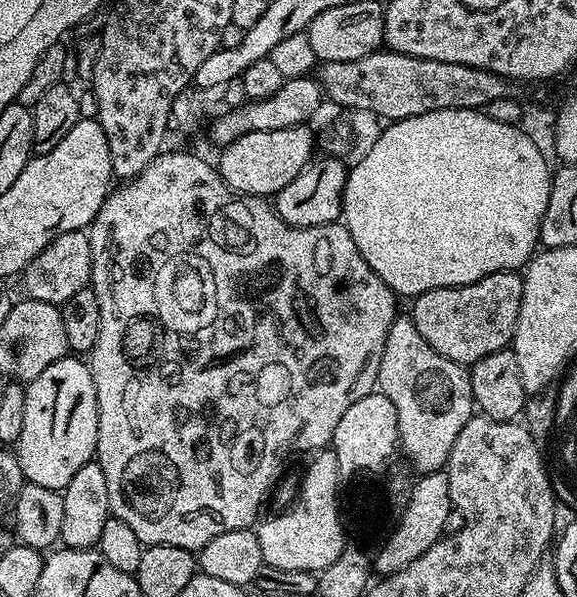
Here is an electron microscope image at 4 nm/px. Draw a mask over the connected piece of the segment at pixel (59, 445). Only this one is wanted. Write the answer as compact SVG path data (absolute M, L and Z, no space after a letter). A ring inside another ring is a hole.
M67 356L48 364L26 386L24 424L16 443L23 479L31 486L63 491L98 449L98 405L90 367L81 357Z

